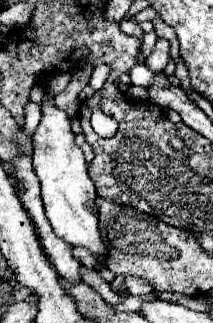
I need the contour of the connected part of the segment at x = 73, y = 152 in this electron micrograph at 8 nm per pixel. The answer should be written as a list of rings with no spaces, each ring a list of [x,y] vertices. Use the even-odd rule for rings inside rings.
[[[45,91],[41,103],[41,123],[31,137],[33,141],[33,171],[41,181],[41,197],[45,205],[47,219],[51,221],[53,231],[67,243],[87,247],[99,257],[99,269],[103,269],[103,251],[105,243],[99,233],[99,213],[95,207],[95,185],[87,175],[87,163],[83,151],[75,143],[75,133],[71,131],[69,117],[63,109],[53,103],[53,95]]]

